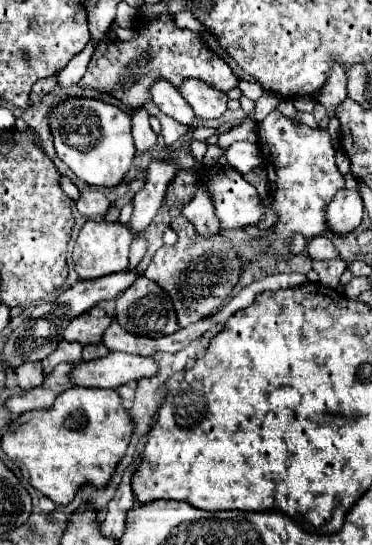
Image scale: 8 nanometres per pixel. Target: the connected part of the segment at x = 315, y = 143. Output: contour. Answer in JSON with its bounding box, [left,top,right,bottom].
[257,110,343,258]

